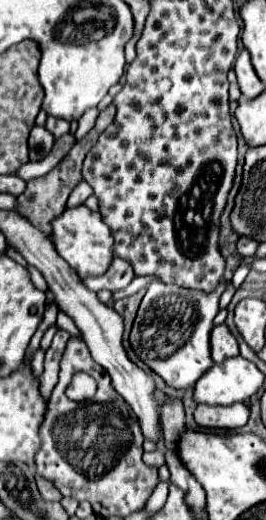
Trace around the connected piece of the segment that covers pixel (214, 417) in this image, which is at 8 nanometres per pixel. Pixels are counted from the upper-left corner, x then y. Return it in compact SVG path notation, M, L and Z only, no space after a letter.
M233 404L233 406L197 406L195 408L195 422L201 428L223 428L223 430L235 430L247 424L249 420L249 408L245 404Z

